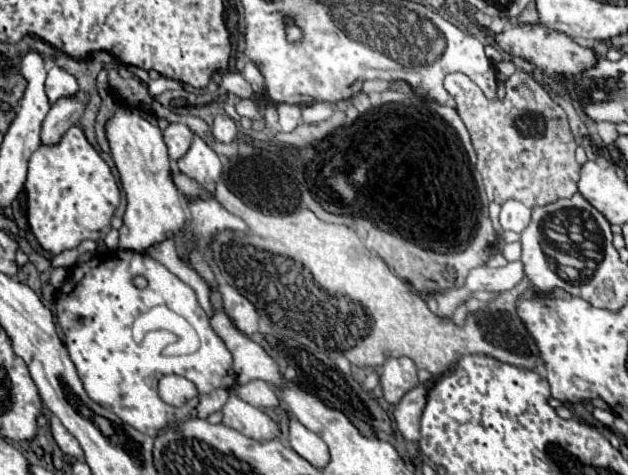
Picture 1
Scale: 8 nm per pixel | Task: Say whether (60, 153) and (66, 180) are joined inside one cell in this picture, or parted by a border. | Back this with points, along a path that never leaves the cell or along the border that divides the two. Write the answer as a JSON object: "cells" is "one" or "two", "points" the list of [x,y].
{"cells":"one","points":[[67,179]]}

